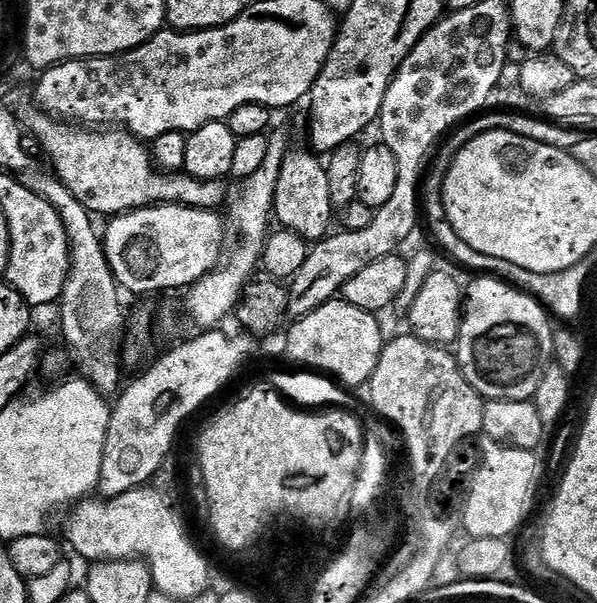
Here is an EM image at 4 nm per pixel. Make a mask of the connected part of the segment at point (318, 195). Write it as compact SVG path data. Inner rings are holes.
M292 149L286 155L276 182L273 216L276 221L278 219L277 224L281 228L298 234L309 243L315 243L327 236L334 206L323 162L313 152L307 152Z

